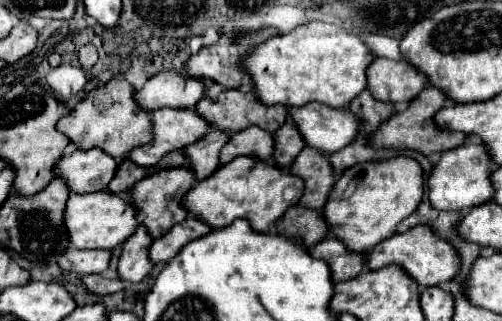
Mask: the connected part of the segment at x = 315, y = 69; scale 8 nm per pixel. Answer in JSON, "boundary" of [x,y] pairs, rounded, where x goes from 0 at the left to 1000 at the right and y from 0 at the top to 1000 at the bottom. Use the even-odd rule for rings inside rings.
{"boundary":[[[624,65],[568,109],[532,121],[500,159],[484,209],[504,240],[504,283],[528,327],[604,333],[604,321],[635,315],[655,333],[691,333],[731,271],[731,209],[743,171],[719,115],[675,78]]]}

